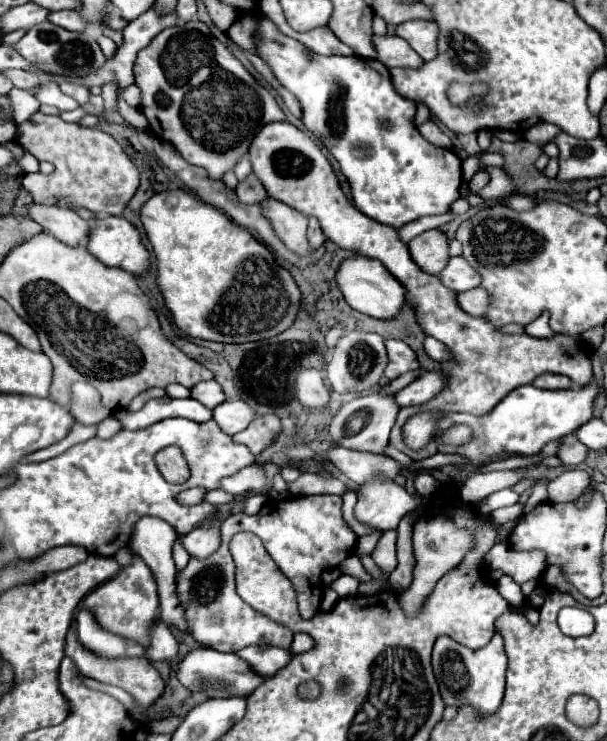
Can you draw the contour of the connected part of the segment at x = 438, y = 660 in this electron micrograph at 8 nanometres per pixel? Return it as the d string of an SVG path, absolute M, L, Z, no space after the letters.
M496 633L490 643L482 649L468 649L456 643L450 637L438 637L432 651L432 667L440 685L440 693L446 705L474 705L484 713L494 713L504 695L504 679L506 679L506 653L502 645L502 637Z

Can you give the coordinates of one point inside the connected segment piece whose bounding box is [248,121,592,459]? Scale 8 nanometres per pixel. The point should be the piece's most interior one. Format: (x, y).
(485, 365)

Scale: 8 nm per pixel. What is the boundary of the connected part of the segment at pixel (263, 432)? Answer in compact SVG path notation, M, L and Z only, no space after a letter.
M256 415L256 419L252 419L250 427L236 433L232 439L236 443L246 445L254 455L258 455L262 449L266 449L274 437L282 431L280 419L276 419L276 415Z

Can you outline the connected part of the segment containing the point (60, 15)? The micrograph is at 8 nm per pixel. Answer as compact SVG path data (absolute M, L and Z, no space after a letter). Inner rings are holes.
M54 11L48 15L48 21L68 29L68 31L82 31L86 27L86 23L82 21L82 17L76 11Z

